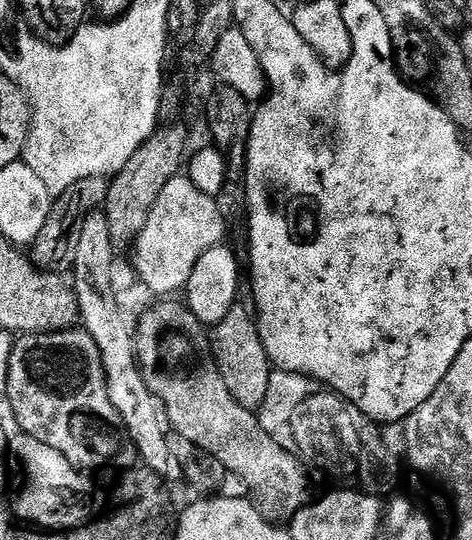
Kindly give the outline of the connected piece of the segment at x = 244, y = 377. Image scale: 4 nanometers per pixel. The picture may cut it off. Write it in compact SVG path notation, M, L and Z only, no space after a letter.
M235 303L232 309L228 309L224 321L213 324L209 332L210 352L220 369L220 377L224 377L224 385L228 385L228 393L232 393L232 397L236 397L236 401L240 401L244 409L257 412L267 396L272 364L264 349L264 341L260 341L260 329L255 312L249 306L246 308L244 303Z

